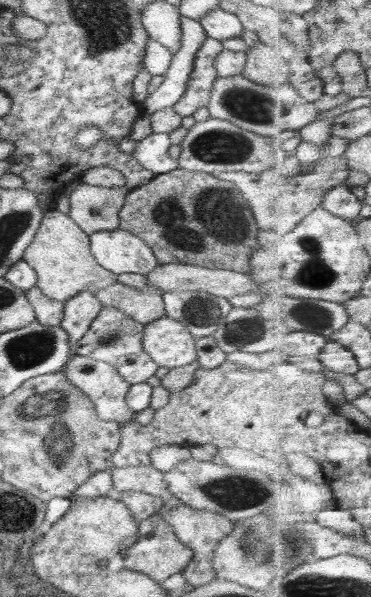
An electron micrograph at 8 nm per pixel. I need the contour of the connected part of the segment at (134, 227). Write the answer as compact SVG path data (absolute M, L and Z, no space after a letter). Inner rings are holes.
M175 169L154 175L149 183L127 193L119 211L119 228L138 235L153 250L161 264L187 264L204 268L230 269L249 274L259 259L263 259L265 243L257 243L259 228L243 194L230 182L213 174Z

